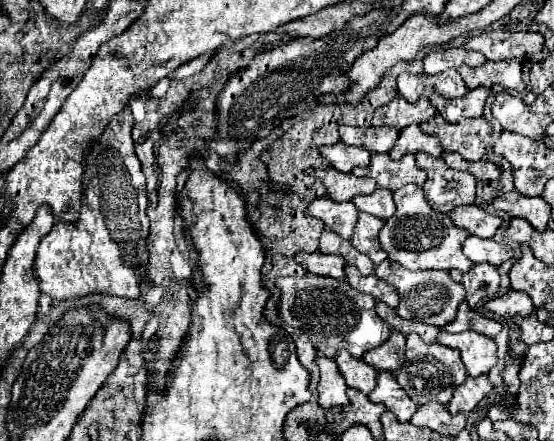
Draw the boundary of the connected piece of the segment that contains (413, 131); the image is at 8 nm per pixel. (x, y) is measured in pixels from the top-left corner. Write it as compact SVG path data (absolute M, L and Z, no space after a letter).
M409 124L407 128L399 130L399 140L395 142L393 150L389 152L391 158L399 160L403 154L417 154L417 152L427 152L431 156L441 156L441 142L433 138L431 134L425 134L419 124Z

